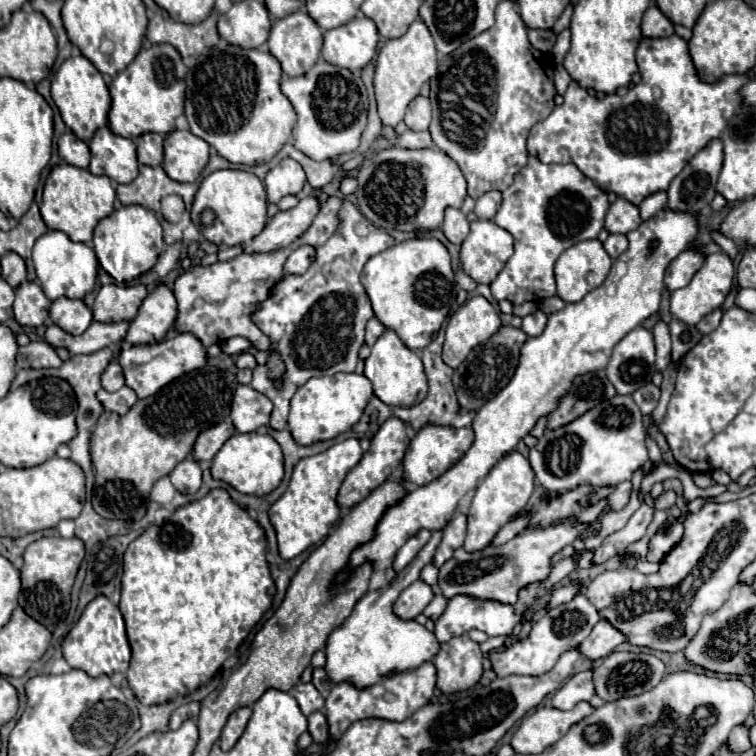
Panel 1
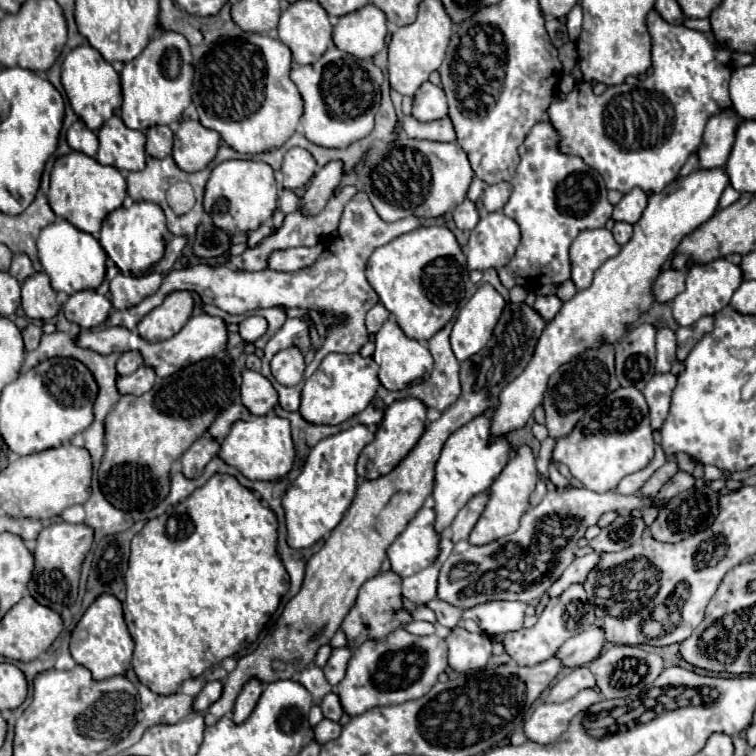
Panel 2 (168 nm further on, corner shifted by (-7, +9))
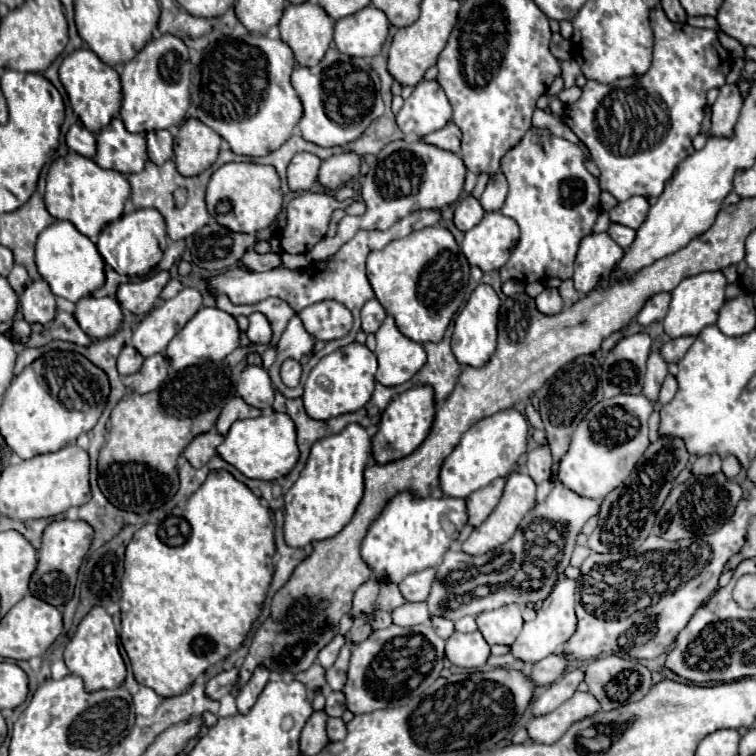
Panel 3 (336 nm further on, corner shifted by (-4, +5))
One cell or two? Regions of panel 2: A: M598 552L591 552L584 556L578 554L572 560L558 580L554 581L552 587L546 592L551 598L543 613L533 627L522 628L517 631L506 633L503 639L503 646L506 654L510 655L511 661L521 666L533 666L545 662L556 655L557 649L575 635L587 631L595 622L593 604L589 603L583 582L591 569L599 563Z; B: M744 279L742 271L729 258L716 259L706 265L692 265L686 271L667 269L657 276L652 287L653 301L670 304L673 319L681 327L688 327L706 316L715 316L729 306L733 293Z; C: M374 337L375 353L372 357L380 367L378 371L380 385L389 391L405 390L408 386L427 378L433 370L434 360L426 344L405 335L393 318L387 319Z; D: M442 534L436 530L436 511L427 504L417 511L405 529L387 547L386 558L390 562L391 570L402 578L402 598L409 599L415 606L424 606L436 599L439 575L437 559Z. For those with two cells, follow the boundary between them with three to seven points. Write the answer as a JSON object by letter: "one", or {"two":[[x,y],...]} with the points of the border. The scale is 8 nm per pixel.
{"A":{"two":[[581,584],[578,582],[572,583],[559,594],[551,597]]},"B":{"two":[[685,271],[684,288],[671,303]]},"C":"one","D":{"two":[[436,565],[426,566],[402,579]]}}

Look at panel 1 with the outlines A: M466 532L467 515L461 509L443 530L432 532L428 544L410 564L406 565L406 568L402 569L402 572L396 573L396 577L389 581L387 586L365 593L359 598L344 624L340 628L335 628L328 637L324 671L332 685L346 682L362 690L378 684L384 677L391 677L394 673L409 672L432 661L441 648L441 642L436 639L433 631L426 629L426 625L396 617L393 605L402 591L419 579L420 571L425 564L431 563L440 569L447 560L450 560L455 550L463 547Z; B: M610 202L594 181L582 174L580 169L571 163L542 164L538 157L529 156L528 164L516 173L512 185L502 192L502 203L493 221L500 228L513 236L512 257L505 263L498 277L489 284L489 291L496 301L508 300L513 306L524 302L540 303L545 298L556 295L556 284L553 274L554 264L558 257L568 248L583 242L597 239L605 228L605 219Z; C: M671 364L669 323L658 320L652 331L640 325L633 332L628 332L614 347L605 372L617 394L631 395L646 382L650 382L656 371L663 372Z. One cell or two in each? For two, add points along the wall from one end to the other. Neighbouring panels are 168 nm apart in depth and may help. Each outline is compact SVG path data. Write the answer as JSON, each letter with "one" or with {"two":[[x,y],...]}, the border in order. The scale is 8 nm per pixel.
{"A":{"two":[[441,530],[441,536],[431,557],[431,562]]},"B":"one","C":{"two":[[651,331],[654,341],[654,366],[657,370]]}}

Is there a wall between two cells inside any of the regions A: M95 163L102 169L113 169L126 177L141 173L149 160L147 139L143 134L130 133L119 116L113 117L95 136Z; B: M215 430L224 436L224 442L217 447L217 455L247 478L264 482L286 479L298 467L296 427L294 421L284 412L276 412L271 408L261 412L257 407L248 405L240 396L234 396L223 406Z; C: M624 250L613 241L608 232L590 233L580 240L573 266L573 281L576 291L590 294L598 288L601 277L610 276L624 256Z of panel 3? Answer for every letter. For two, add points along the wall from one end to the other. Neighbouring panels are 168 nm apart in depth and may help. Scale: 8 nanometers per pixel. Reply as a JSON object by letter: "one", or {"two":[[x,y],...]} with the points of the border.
{"A":"one","B":{"two":[[261,412],[258,416],[238,419],[229,427],[225,436]]},"C":"one"}

